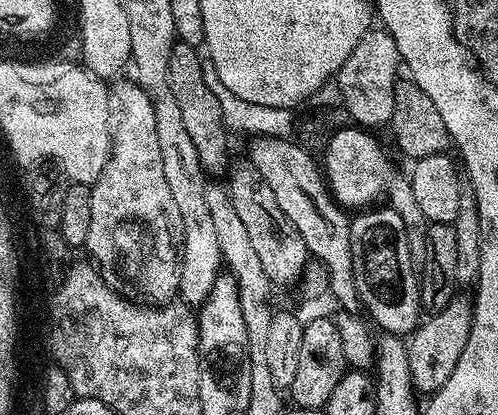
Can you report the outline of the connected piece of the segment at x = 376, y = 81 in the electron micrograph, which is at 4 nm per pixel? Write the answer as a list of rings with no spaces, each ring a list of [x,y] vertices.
[[[372,27],[371,31],[361,38],[361,42],[353,46],[353,54],[349,54],[349,58],[345,58],[345,62],[339,68],[337,85],[342,107],[346,108],[356,125],[367,130],[375,130],[373,128],[379,128],[382,124],[383,127],[390,125],[395,109],[395,75],[398,74],[399,68],[401,72],[397,44],[382,27]]]

